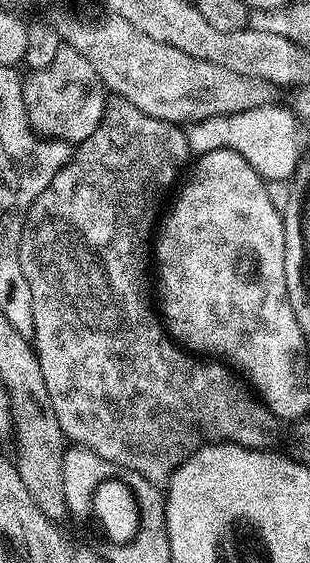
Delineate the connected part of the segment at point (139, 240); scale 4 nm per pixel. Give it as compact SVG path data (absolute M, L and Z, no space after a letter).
M118 99L113 103L106 107L99 126L95 126L95 134L91 134L91 138L87 138L82 144L76 145L72 159L63 166L63 170L59 170L59 174L55 174L55 178L51 178L51 186L47 186L47 190L43 190L39 198L35 198L25 219L25 229L19 246L19 262L23 266L23 278L27 278L27 286L31 286L31 343L37 349L39 366L43 370L43 382L47 382L47 394L51 394L51 406L55 406L55 418L59 418L59 426L66 441L99 454L99 458L107 458L107 462L115 462L115 466L135 470L135 474L143 474L147 482L161 486L192 452L198 452L205 444L238 444L244 448L268 449L272 445L269 443L277 436L279 421L272 410L254 395L240 375L234 374L224 363L212 358L198 358L182 350L171 339L155 307L155 296L151 291L151 241L159 224L161 199L173 183L178 183L182 175L181 167L190 163L189 138L184 127L151 118L127 100Z

